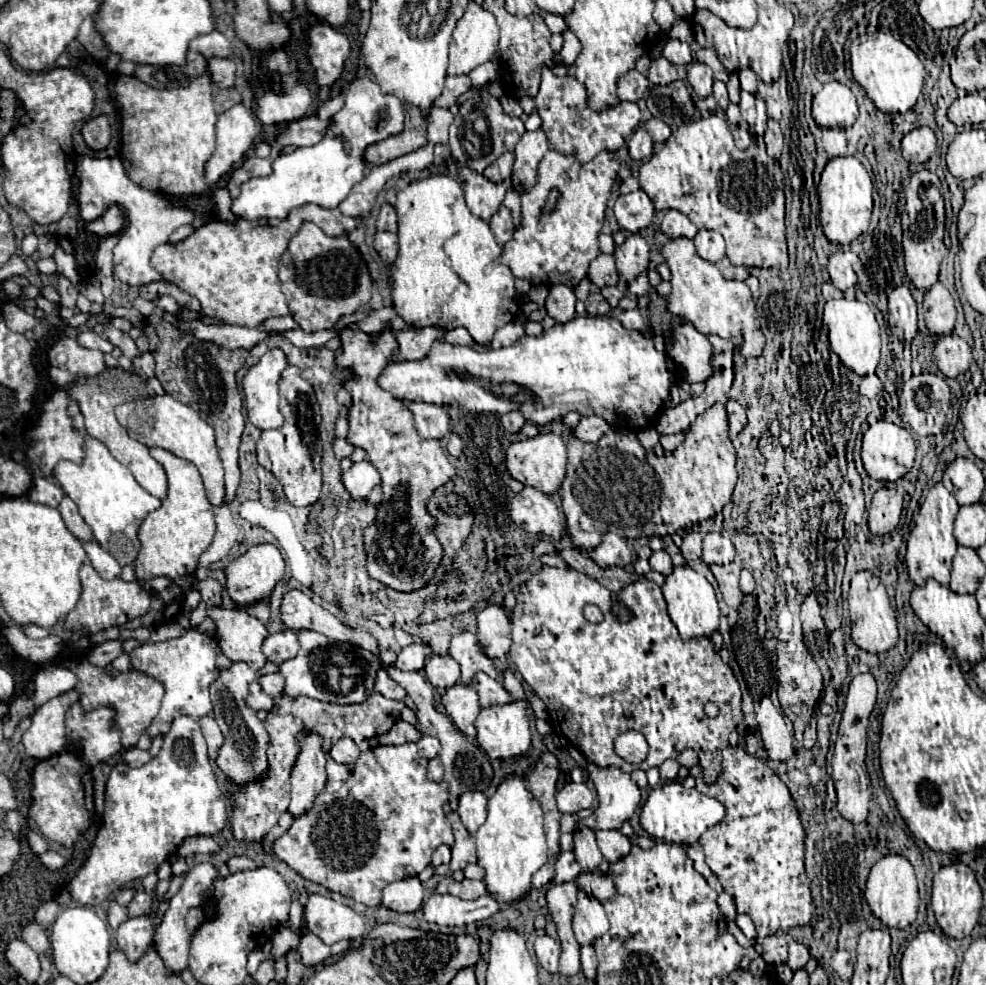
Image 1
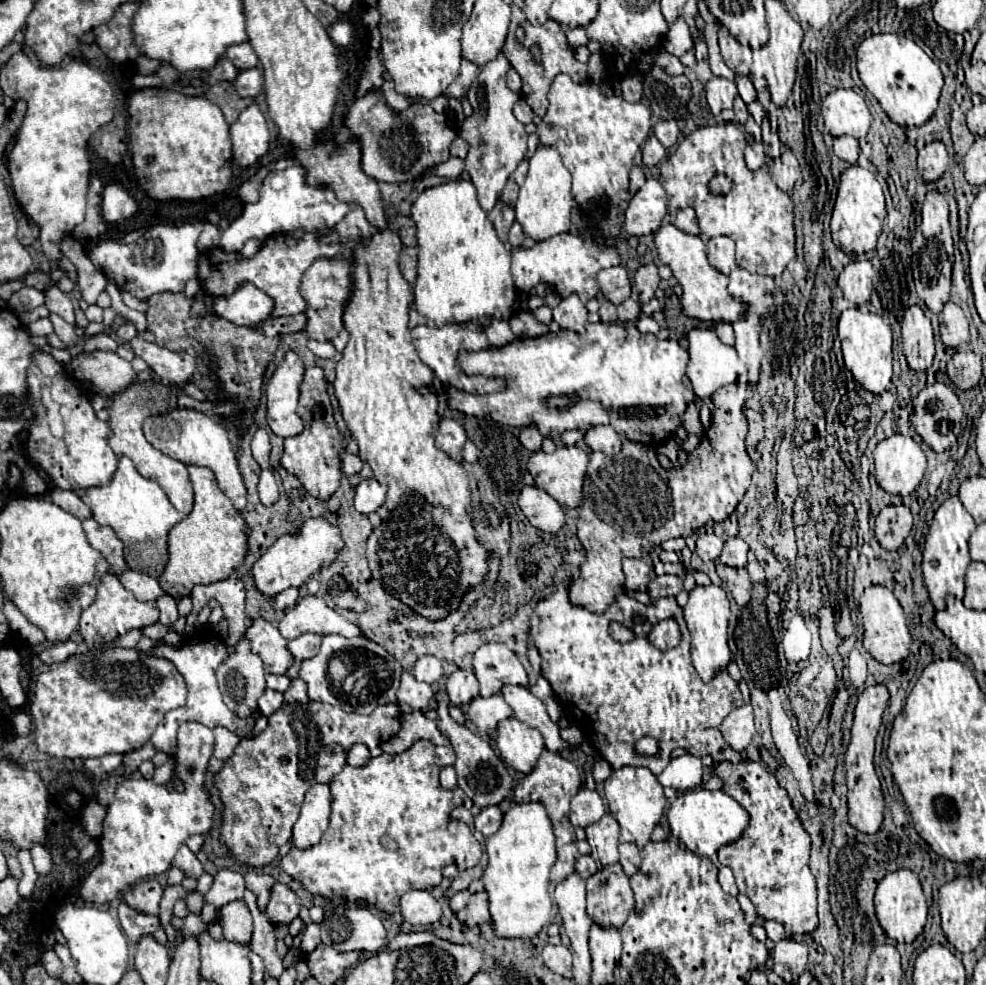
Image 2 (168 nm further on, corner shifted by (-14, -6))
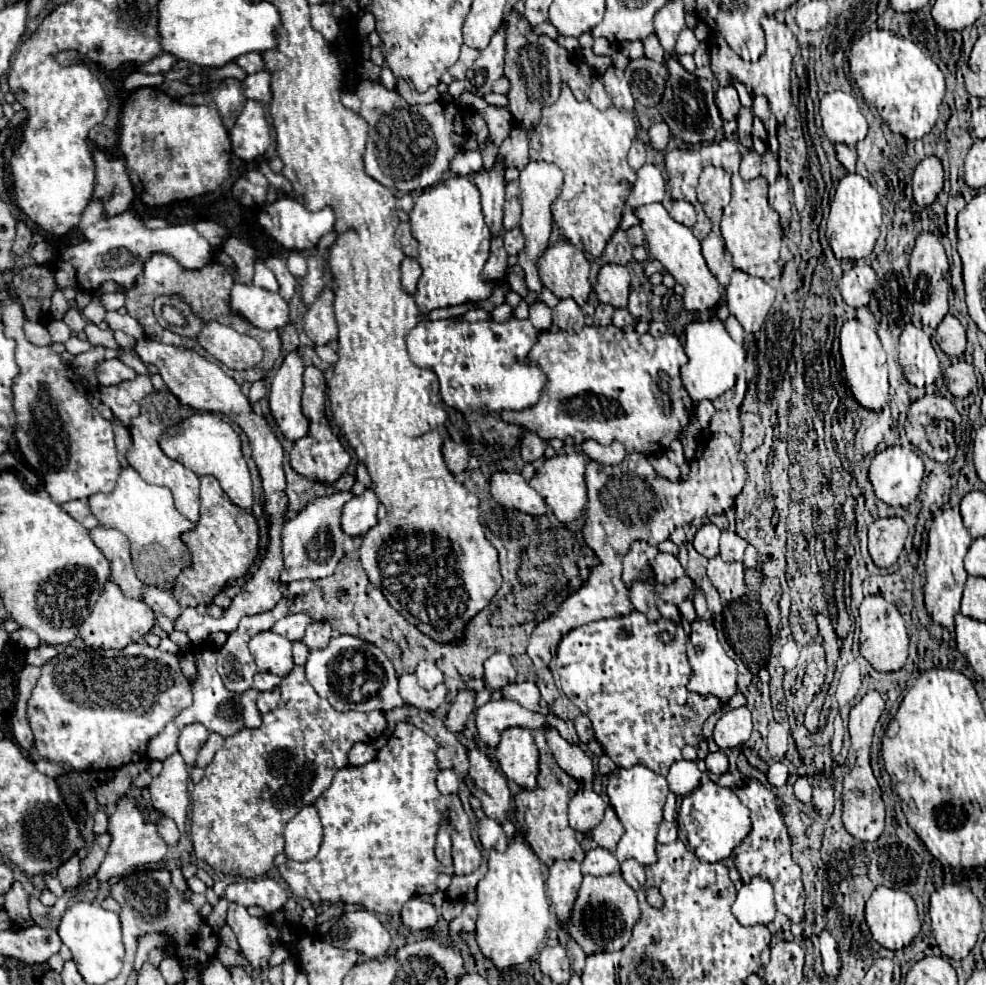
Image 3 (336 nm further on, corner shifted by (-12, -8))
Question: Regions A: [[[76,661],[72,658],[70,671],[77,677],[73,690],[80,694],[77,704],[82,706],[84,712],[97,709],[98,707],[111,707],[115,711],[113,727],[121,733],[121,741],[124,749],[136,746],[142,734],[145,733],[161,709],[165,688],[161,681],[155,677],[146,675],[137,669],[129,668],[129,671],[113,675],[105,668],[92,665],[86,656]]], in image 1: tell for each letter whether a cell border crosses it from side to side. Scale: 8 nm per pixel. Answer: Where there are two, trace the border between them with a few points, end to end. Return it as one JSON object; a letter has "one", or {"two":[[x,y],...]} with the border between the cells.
{"A":"one"}

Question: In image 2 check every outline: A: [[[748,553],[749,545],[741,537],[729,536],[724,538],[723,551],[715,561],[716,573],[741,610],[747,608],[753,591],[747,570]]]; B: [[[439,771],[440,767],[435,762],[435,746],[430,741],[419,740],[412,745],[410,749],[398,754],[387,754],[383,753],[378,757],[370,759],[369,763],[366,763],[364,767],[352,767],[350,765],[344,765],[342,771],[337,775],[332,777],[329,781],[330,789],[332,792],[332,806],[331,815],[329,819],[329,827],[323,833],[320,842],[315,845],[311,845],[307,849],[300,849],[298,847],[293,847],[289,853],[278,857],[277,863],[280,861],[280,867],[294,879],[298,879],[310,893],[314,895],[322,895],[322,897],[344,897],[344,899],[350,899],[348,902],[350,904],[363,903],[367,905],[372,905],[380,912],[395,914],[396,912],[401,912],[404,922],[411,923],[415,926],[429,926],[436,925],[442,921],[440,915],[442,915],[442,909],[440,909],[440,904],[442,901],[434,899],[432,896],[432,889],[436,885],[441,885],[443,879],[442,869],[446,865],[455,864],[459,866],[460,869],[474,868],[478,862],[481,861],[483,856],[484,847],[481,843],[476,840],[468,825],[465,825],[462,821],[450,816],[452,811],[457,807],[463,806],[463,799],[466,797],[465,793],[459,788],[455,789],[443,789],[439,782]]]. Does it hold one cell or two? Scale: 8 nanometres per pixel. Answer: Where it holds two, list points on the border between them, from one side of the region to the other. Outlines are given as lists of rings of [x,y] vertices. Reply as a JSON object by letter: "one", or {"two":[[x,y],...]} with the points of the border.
{"A":{"two":[[718,560],[728,566],[746,568]]},"B":{"two":[[429,891],[422,889],[406,891],[399,898],[398,906],[401,911]]}}

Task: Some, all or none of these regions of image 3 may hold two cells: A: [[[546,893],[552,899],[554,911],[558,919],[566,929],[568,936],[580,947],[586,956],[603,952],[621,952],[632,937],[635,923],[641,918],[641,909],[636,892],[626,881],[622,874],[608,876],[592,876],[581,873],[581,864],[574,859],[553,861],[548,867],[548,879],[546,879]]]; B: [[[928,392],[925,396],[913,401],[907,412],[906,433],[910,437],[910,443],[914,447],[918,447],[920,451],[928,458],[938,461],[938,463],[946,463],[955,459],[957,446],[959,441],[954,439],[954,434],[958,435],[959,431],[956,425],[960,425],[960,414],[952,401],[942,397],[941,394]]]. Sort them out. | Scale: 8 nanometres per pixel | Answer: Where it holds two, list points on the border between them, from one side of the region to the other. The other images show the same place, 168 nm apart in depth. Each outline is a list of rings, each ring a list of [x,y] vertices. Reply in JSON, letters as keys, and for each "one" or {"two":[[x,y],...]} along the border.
{"A":{"two":[[583,874],[569,917],[561,922]]},"B":"one"}

